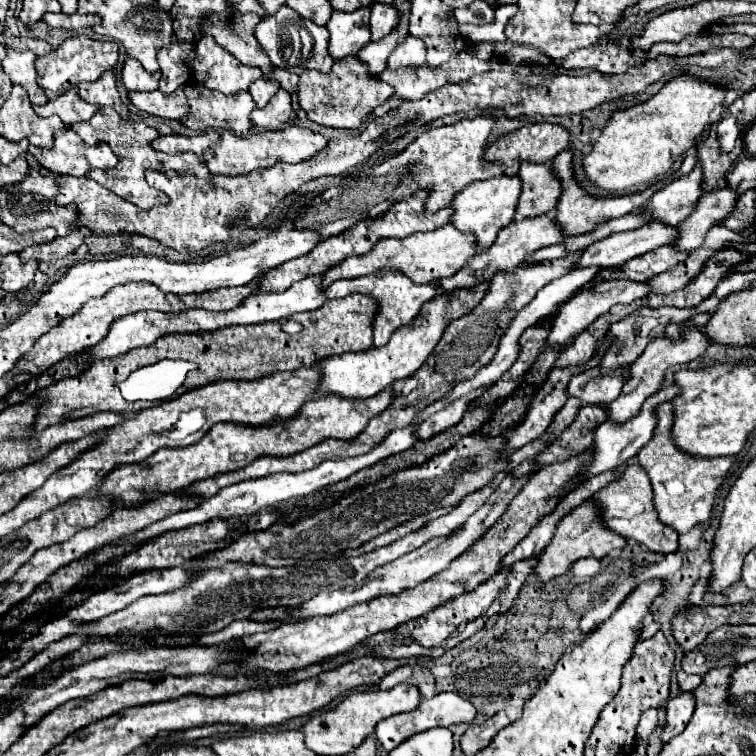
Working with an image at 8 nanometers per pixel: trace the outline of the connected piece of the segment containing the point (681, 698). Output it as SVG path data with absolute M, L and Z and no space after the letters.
M680 692L676 698L668 700L666 710L668 710L668 718L666 718L666 726L662 728L662 742L668 742L670 738L678 736L686 728L694 712L694 694Z

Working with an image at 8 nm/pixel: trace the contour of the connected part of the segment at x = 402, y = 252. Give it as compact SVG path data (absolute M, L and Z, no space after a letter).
M446 224L434 232L414 234L404 240L394 240L394 238L380 240L374 244L374 248L368 254L350 256L350 258L342 260L342 264L336 264L334 268L330 268L330 272L322 274L322 286L326 288L330 282L340 280L340 278L370 276L380 270L400 270L414 284L430 284L430 282L436 282L446 276L454 276L466 264L466 260L470 260L474 254L476 254L474 238L462 234L454 226Z

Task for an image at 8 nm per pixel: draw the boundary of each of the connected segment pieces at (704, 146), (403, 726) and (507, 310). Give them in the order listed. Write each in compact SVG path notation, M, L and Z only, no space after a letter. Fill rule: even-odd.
M706 136L698 142L698 164L702 166L702 192L714 192L726 186L726 172L732 168L732 162L742 154L742 142L738 146L720 156L716 136Z
M442 692L430 700L422 700L414 712L404 712L404 714L396 714L386 720L380 720L376 726L376 738L382 744L382 748L386 752L390 752L400 742L404 742L406 738L410 738L416 732L424 732L424 730L436 728L436 726L452 726L452 724L460 724L460 722L472 722L474 716L476 716L476 708L468 700L464 700L462 696L458 696L454 692Z
M570 254L560 260L548 260L548 262L534 264L534 266L520 266L514 272L496 272L484 300L470 314L450 322L450 326L446 328L442 340L438 342L438 346L434 348L434 352L430 354L426 364L420 370L416 370L414 376L398 380L390 386L390 388L394 388L394 404L390 404L390 408L386 408L386 412L382 412L382 416L376 416L374 420L370 420L370 424L366 426L366 432L362 432L362 436L358 436L358 440L322 440L322 444L308 448L306 452L298 452L298 456L284 456L284 458L262 456L262 458L254 460L254 464L248 464L246 468L240 468L238 472L226 472L222 476L200 480L198 484L192 484L190 488L186 488L186 494L196 494L206 500L228 484L236 484L236 482L250 480L250 478L262 478L262 476L268 476L274 472L302 472L302 470L314 468L316 464L320 464L322 460L328 460L328 458L348 458L348 456L358 456L358 454L370 452L376 444L380 444L384 440L384 436L390 430L408 426L416 418L416 414L422 408L426 408L426 404L442 398L446 392L450 392L454 388L456 382L472 378L478 368L486 366L492 360L492 356L496 354L498 340L500 340L504 328L508 326L508 322L514 318L514 314L520 308L524 308L536 296L536 292L540 288L544 288L548 282L564 276L578 262L578 256L580 254Z

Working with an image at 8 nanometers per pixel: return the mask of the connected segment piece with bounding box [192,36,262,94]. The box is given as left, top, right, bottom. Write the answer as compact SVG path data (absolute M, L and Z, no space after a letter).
M204 36L196 44L196 58L192 64L194 80L206 88L220 90L224 94L234 94L238 90L248 90L248 86L262 78L262 70L246 66L236 60L224 48L218 48L214 38Z

